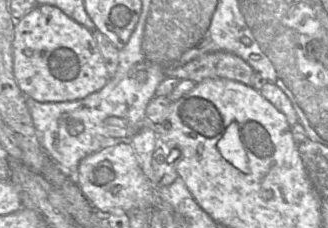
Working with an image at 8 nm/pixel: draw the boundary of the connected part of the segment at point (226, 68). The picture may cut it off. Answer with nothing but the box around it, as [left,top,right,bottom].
[166,52,254,87]

